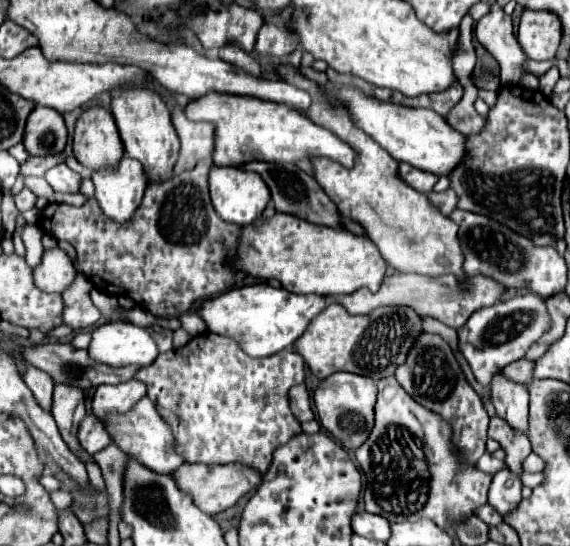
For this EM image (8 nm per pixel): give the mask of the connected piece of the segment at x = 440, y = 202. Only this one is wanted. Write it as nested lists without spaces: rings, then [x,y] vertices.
[[[448,188],[448,190],[444,190],[444,192],[428,192],[426,194],[428,196],[428,200],[430,200],[430,204],[434,206],[434,208],[438,208],[444,216],[448,216],[454,208],[456,208],[456,194],[452,194],[452,190]]]

